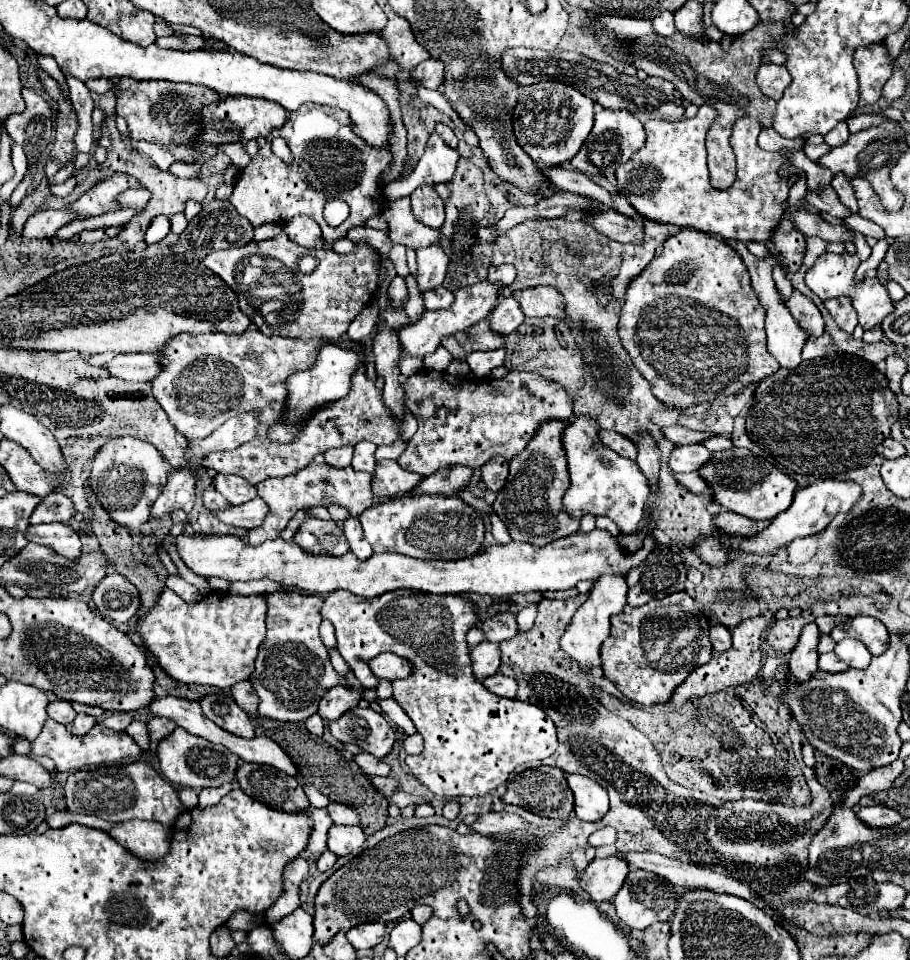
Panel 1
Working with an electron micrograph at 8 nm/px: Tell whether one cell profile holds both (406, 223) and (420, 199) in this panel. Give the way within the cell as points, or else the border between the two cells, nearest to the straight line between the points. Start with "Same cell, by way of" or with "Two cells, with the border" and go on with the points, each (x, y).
Two cells, with the border (410, 196), (413, 215), (419, 221), (421, 221), (421, 223), (427, 225), (427, 227), (432, 227), (433, 229), (440, 230)

